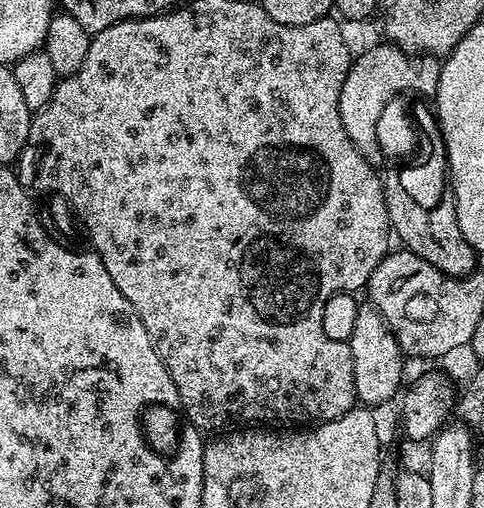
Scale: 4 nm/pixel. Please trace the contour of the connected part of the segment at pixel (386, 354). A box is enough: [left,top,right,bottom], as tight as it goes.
[348,304,407,408]

